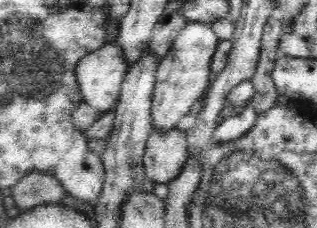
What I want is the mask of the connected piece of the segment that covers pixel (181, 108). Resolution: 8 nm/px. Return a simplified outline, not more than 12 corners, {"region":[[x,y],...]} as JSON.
{"region":[[187,21],[161,60],[153,131],[175,129],[209,88],[220,42]]}

